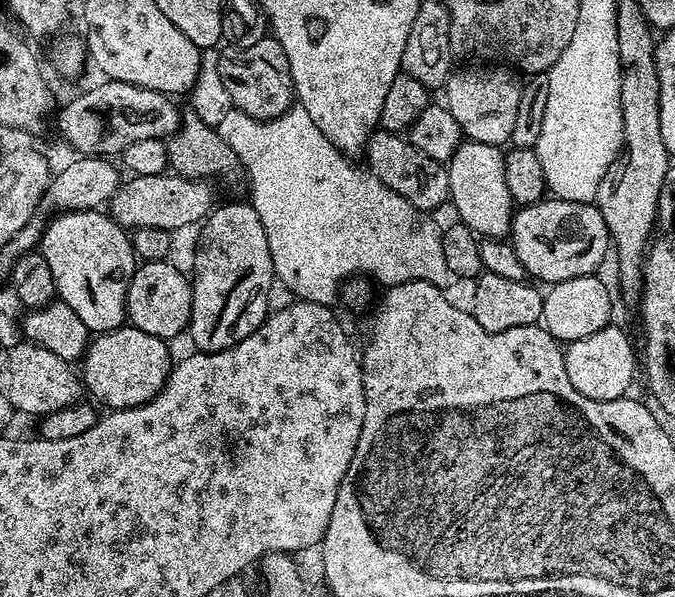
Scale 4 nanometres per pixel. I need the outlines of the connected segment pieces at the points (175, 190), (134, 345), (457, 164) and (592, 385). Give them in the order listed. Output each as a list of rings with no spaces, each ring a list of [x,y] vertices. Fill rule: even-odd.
[[[150,174],[132,176],[125,179],[120,189],[110,201],[110,215],[125,230],[135,230],[142,226],[154,226],[158,230],[179,233],[179,228],[187,224],[199,225],[214,207],[212,188],[207,179],[188,180],[184,176],[169,174]]]
[[[131,326],[99,333],[89,343],[82,361],[82,383],[87,395],[92,395],[91,399],[97,405],[105,404],[108,410],[133,408],[150,402],[164,389],[168,373],[174,367],[174,359],[168,353],[168,348],[169,345],[162,338]]]
[[[465,139],[446,161],[451,207],[456,207],[459,223],[480,238],[504,238],[511,233],[514,205],[506,187],[504,152],[499,147]]]
[[[609,326],[598,330],[598,334],[590,334],[590,338],[578,338],[571,341],[564,348],[564,361],[566,362],[566,374],[570,378],[570,386],[578,390],[586,398],[595,400],[619,400],[629,395],[628,387],[632,384],[632,375],[638,372],[638,352],[632,349],[628,336],[620,328]]]

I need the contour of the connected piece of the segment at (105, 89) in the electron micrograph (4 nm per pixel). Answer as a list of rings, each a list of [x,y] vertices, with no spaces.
[[[105,79],[104,84],[96,84],[93,88],[85,90],[81,96],[76,96],[60,113],[57,111],[56,128],[62,140],[76,151],[85,156],[102,156],[105,158],[116,158],[124,153],[126,146],[134,142],[143,142],[145,138],[164,140],[173,136],[180,128],[182,119],[181,109],[176,109],[176,104],[171,95],[154,90],[146,90],[142,86],[134,86],[126,82]]]

